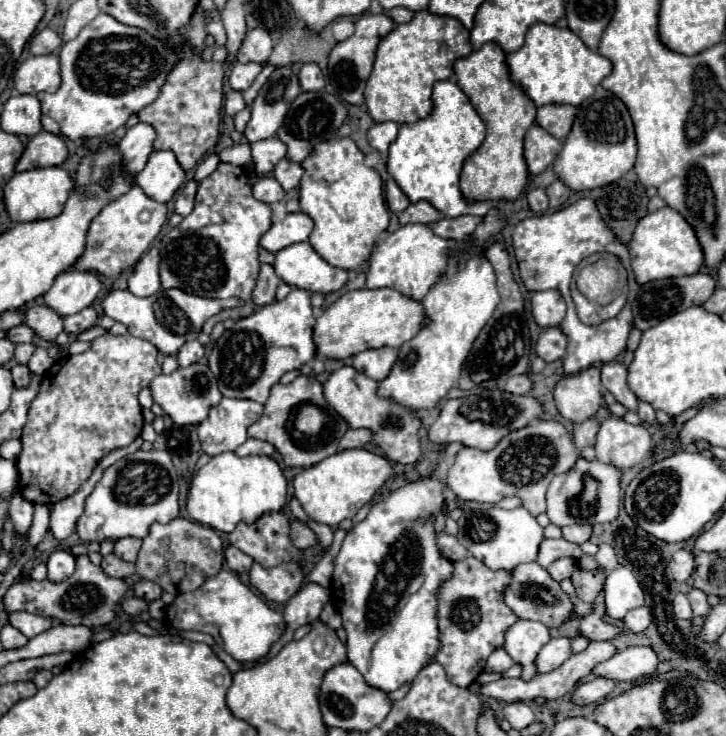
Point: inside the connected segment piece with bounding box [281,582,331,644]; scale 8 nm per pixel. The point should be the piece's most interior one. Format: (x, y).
(306, 605)

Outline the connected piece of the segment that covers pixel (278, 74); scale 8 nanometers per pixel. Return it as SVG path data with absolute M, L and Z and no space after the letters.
M287 66L275 68L251 106L251 120L245 128L247 142L253 144L275 136L285 120L291 102L295 100L295 96L299 96L299 92L301 86L297 74Z

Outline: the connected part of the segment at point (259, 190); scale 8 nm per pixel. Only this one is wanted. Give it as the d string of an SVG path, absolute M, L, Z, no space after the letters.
M261 176L257 184L253 184L253 196L261 202L279 202L285 198L283 186L273 176Z

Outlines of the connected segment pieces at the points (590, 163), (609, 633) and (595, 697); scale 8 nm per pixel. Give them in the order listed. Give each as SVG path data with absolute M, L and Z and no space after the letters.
M599 86L595 88L595 96L587 98L579 106L573 128L553 164L553 170L571 190L583 192L623 178L633 168L635 158L637 140L625 104L615 94Z
M602 590L591 606L591 614L587 614L581 620L579 630L583 636L587 636L589 640L613 640L615 636L619 636L623 632L619 626L605 622L605 618L603 618L605 610L605 594Z
M595 678L591 682L581 684L575 694L573 694L573 702L575 704L591 704L591 702L601 702L603 698L607 698L615 688L615 680L609 678Z

